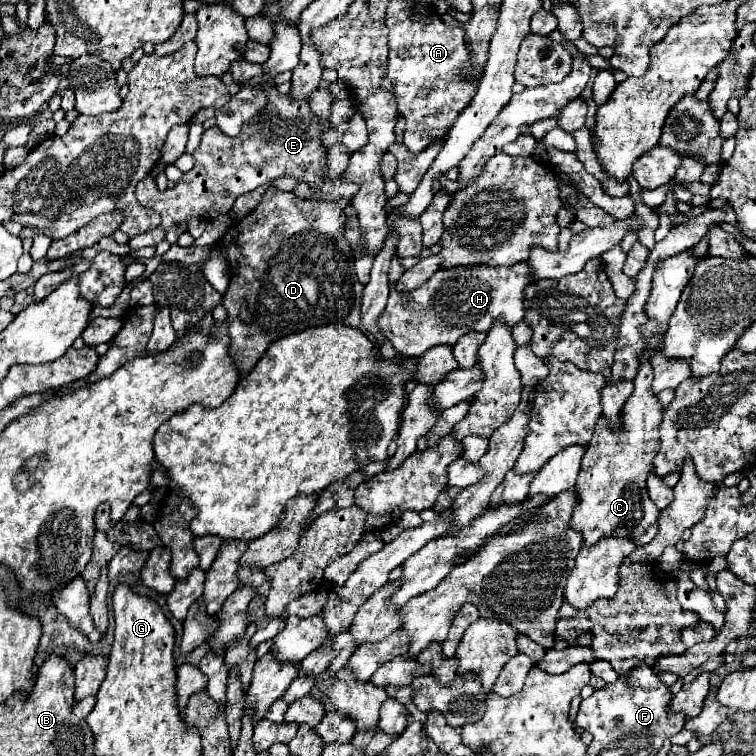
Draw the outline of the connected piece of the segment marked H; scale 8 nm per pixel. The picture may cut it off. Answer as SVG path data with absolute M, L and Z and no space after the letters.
M392 258L392 266L388 270L390 298L384 314L378 318L378 326L392 342L394 350L404 356L420 356L438 344L454 344L470 330L488 332L492 322L500 316L504 316L508 324L520 322L524 318L524 286L534 282L526 262L508 268L454 266L436 272L426 284L412 292L398 292L394 284L402 272L404 268L400 258Z

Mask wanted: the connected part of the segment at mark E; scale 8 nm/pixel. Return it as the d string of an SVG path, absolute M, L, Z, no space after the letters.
M274 84L264 86L264 92L268 98L264 110L252 122L246 122L238 136L230 138L218 126L204 132L200 146L194 150L194 168L186 172L174 188L160 192L150 174L136 186L138 202L162 216L166 242L176 244L178 236L186 232L190 218L210 222L220 214L228 214L238 196L258 186L272 184L280 176L294 176L296 182L306 182L314 190L310 200L342 202L344 208L350 204L356 186L344 182L344 178L326 178L328 150L322 144L322 120L312 114L310 104L292 102L292 98L280 94Z

